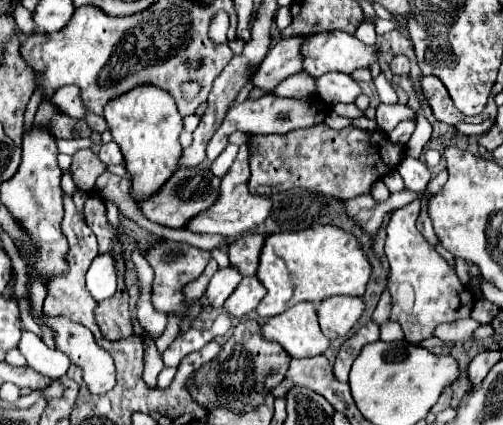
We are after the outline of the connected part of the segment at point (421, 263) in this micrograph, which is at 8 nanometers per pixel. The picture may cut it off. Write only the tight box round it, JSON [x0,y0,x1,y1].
[385,201,467,343]

